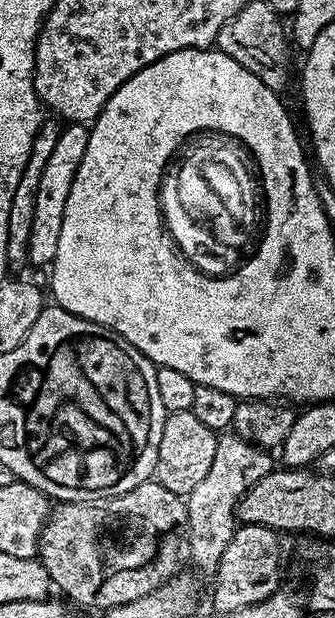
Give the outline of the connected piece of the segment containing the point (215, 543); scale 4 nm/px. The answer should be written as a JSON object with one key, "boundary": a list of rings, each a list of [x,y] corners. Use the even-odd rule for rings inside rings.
{"boundary":[[[219,436],[217,454],[213,458],[213,466],[209,466],[209,474],[205,474],[204,480],[198,486],[193,486],[193,490],[185,498],[185,544],[186,547],[191,547],[191,560],[197,567],[214,570],[221,562],[221,554],[225,554],[225,546],[229,546],[229,538],[233,538],[237,527],[237,505],[250,488],[257,486],[261,478],[272,472],[271,456],[268,449],[258,448],[256,444],[251,444],[240,436]]]}

